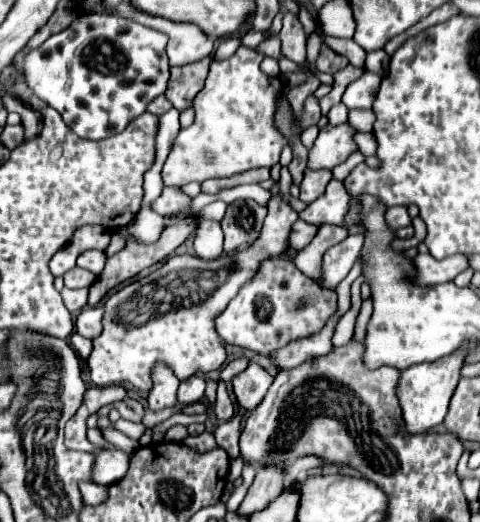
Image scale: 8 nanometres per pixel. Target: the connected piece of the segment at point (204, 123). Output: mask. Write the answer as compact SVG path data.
M240 46L234 56L224 60L216 60L212 56L206 86L196 96L196 120L192 126L180 130L174 148L162 168L164 186L184 186L188 182L204 182L208 178L228 178L252 168L270 168L280 160L282 148L290 144L274 124L274 114L278 110L280 76L266 76L260 70L262 58L264 54L246 46Z

